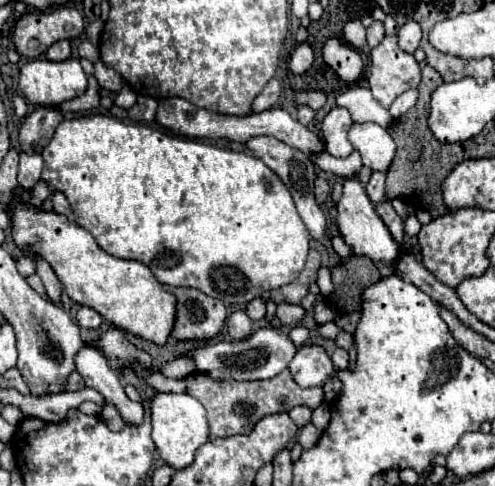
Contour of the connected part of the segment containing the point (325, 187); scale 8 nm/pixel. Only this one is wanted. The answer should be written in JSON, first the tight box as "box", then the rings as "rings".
{"box":[314,178,330,204],"rings":[[[316,178],[316,182],[314,182],[314,196],[316,196],[318,204],[322,204],[328,198],[328,194],[330,194],[330,184],[326,180],[322,180],[322,178]]]}

